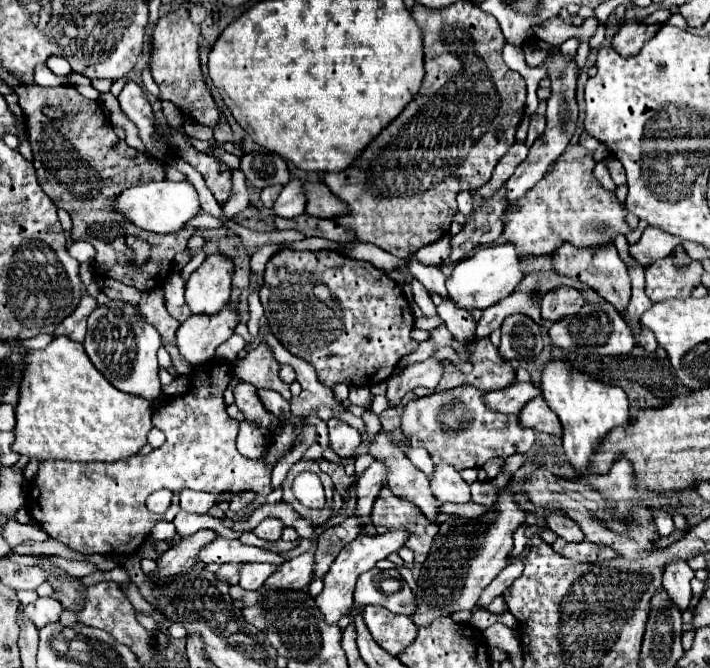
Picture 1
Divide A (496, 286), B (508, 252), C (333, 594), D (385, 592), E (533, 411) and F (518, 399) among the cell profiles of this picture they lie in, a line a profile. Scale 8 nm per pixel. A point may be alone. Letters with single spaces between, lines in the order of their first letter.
A B
C
D
E
F

